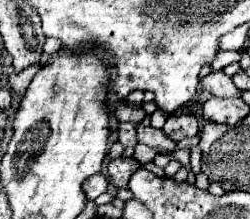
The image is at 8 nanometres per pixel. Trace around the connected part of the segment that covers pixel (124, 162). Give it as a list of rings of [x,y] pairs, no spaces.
[[[119,157],[119,159],[111,159],[107,165],[107,175],[111,179],[111,183],[119,189],[119,187],[127,187],[129,177],[141,167],[141,163],[135,157]]]

